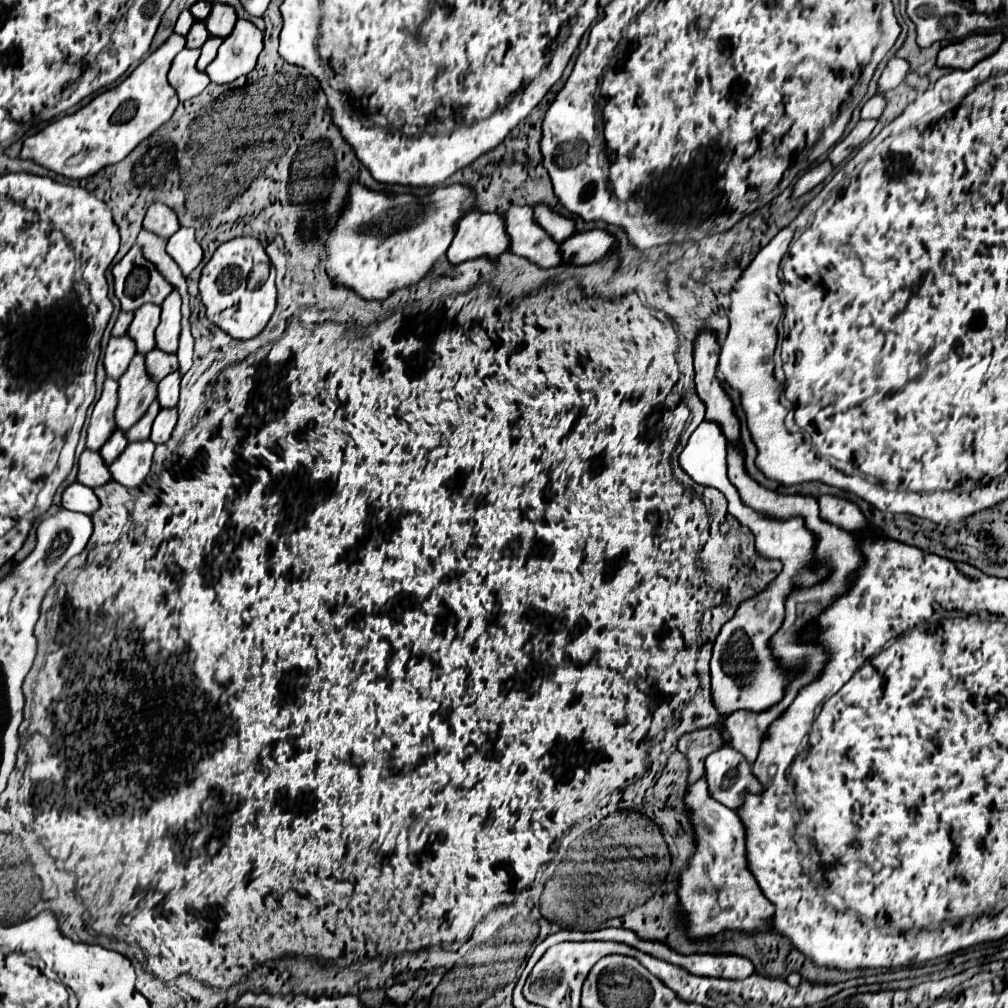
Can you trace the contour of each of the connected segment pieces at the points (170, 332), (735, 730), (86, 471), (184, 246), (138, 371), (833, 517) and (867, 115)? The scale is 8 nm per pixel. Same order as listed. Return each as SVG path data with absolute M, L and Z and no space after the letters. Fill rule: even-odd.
M173 289L165 301L163 301L163 313L161 323L155 331L155 341L159 349L167 349L167 353L175 353L179 345L179 333L181 333L181 295L177 289Z
M793 679L789 689L785 691L783 701L773 709L761 713L759 717L749 717L749 713L733 713L733 717L729 717L729 723L725 723L731 733L731 747L737 749L749 763L755 763L759 747L773 721L777 721L789 709L789 703L793 703L793 699L797 697L797 685L797 679Z
M85 449L79 457L79 475L77 475L77 481L95 489L95 487L101 487L109 481L109 469L107 469L107 463L103 461L103 457L97 453L97 451L89 451Z
M181 227L177 233L173 233L167 243L167 253L177 261L181 271L189 275L203 259L203 249L195 239L195 229Z
M137 353L129 369L119 379L119 405L115 411L117 427L127 431L147 411L147 405L157 397L157 383L145 369L145 357Z
M819 495L817 503L819 503L819 509L821 509L821 517L825 521L835 523L849 533L853 533L857 529L865 529L865 525L869 525L869 521L863 517L859 507L855 503L843 499L843 497Z
M875 95L861 109L861 119L879 119L881 113L883 113L883 109L885 109L885 105L887 105L885 95Z

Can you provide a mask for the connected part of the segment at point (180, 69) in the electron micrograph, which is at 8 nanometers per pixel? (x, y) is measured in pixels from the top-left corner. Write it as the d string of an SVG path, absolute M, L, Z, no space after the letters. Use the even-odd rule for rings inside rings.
M183 49L173 59L173 65L169 71L169 83L177 91L179 101L187 101L199 95L209 85L207 73L195 67L197 59L199 59L199 49Z

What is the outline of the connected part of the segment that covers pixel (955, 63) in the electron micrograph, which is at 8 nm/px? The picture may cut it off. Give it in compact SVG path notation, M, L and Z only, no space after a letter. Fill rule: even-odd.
M979 33L951 43L939 51L937 65L951 69L969 69L977 61L989 57L1003 41L1003 33Z

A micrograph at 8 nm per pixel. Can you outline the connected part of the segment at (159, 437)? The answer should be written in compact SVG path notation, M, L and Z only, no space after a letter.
M175 407L173 409L161 409L159 415L157 415L157 419L155 419L155 423L153 423L151 441L155 445L165 443L171 437L171 433L175 429L175 423L177 423L177 409Z

